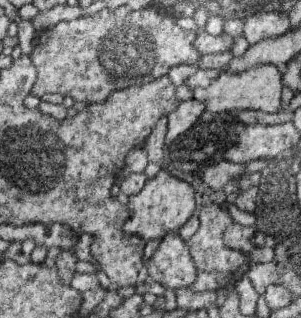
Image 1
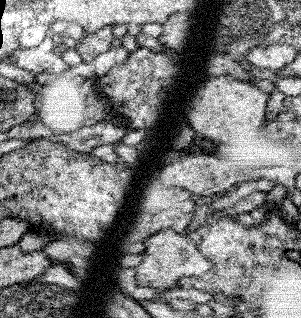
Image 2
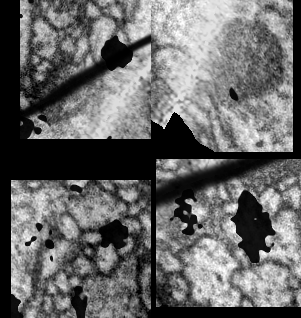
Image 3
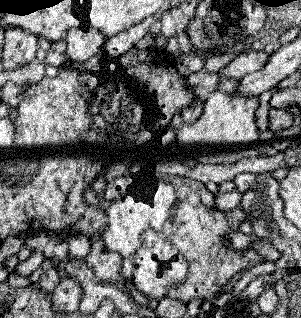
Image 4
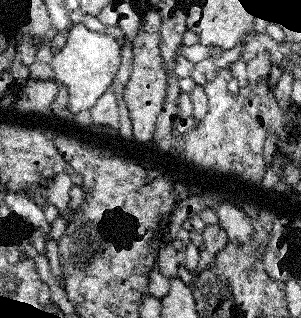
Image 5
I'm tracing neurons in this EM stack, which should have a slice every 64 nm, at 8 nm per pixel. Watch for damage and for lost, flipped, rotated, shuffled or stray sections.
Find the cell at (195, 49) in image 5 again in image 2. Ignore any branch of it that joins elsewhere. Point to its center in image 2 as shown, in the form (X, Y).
(205, 173)

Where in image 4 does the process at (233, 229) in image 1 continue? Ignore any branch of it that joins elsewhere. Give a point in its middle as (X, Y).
(239, 241)

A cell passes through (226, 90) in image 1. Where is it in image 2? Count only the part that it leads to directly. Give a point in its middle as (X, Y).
(227, 112)

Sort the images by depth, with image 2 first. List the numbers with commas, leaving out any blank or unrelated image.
2, 5, 4, 3, 1

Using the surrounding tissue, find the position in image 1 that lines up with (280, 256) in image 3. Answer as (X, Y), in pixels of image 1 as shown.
(203, 263)

